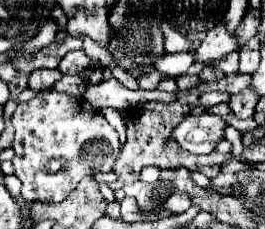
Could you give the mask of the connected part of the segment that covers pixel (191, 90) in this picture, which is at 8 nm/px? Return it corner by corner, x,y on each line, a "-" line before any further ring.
183,74
183,76
177,76
175,78
179,90
177,90
177,98
173,102
147,102
143,104
139,110
135,112
125,112
125,126
127,126
127,140
123,144
123,150
119,154
119,160
115,162
115,172
119,174
117,183
111,184
111,189
118,190
122,184
129,184
129,182
137,182
139,180
139,174
143,168
147,166
157,166
161,170
165,168
177,168
177,166
183,166
187,170
195,170
195,172
201,172
205,174
207,178
215,178
223,164
229,162
229,160
235,160
233,154
221,154
221,152
211,152
209,156
195,156
195,154
189,154
187,150
183,150
177,140
173,140
173,128
185,118
191,114
193,108
199,106
199,92
197,92
197,86
201,84
201,78
199,76
189,76
189,74

